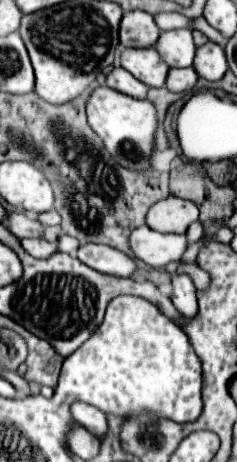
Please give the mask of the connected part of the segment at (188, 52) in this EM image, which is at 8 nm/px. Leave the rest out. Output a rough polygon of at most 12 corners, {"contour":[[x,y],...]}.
{"contour":[[168,30],[156,50],[168,66],[192,66],[190,30]]}

